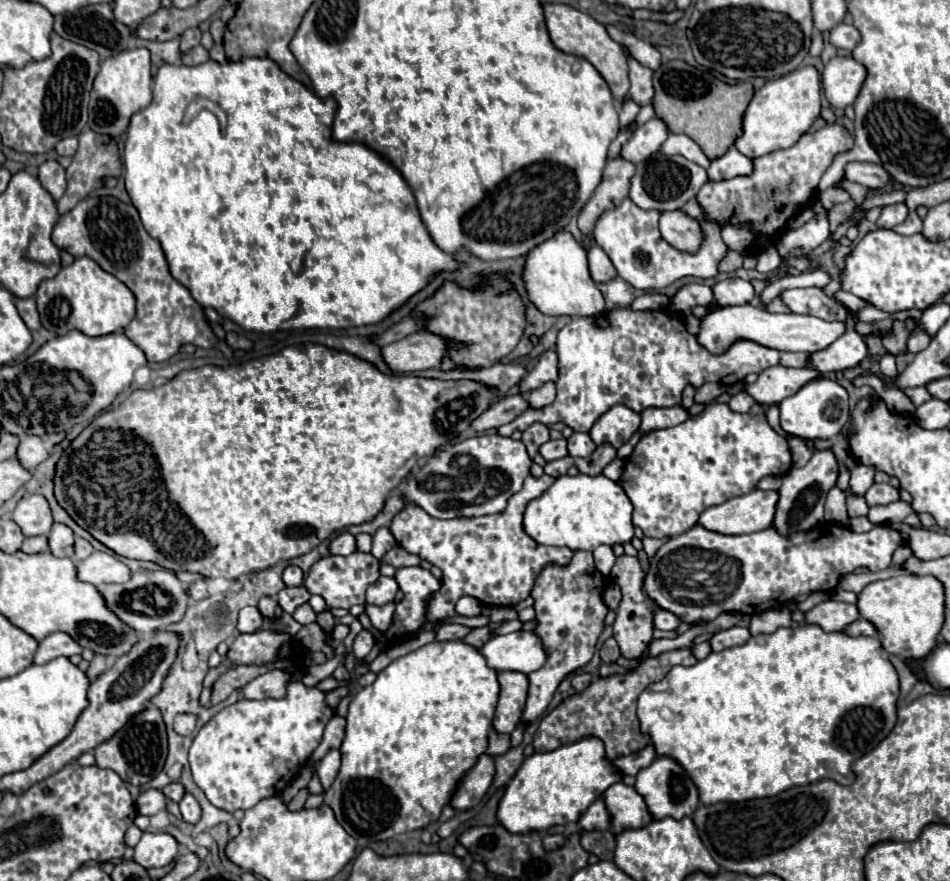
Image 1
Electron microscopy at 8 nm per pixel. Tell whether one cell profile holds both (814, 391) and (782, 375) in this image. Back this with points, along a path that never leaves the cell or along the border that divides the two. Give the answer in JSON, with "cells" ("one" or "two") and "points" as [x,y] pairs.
{"cells":"two","points":[[778,405],[785,398],[796,394],[805,384],[808,384],[808,381],[816,380],[816,377],[825,376]]}

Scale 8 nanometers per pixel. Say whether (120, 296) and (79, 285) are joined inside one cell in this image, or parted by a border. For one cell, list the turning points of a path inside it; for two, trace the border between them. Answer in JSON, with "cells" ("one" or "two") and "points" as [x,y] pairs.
{"cells":"one","points":[[100,288]]}

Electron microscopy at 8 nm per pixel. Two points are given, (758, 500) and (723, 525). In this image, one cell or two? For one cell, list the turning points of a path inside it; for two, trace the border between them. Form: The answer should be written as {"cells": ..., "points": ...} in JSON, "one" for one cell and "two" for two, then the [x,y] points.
{"cells":"one","points":[[735,514]]}

